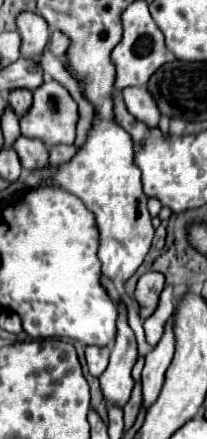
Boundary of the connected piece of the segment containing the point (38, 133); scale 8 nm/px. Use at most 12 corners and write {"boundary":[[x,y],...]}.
{"boundary":[[58,82],[40,84],[22,136],[74,144],[78,106]]}

